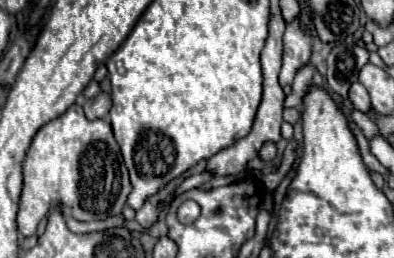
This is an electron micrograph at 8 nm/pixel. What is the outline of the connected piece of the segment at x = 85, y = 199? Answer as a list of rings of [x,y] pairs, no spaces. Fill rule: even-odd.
[[[72,105],[66,113],[38,129],[22,163],[22,179],[18,229],[24,237],[36,233],[38,223],[52,207],[60,207],[66,215],[80,221],[120,215],[132,189],[110,123],[86,119],[80,105]]]

